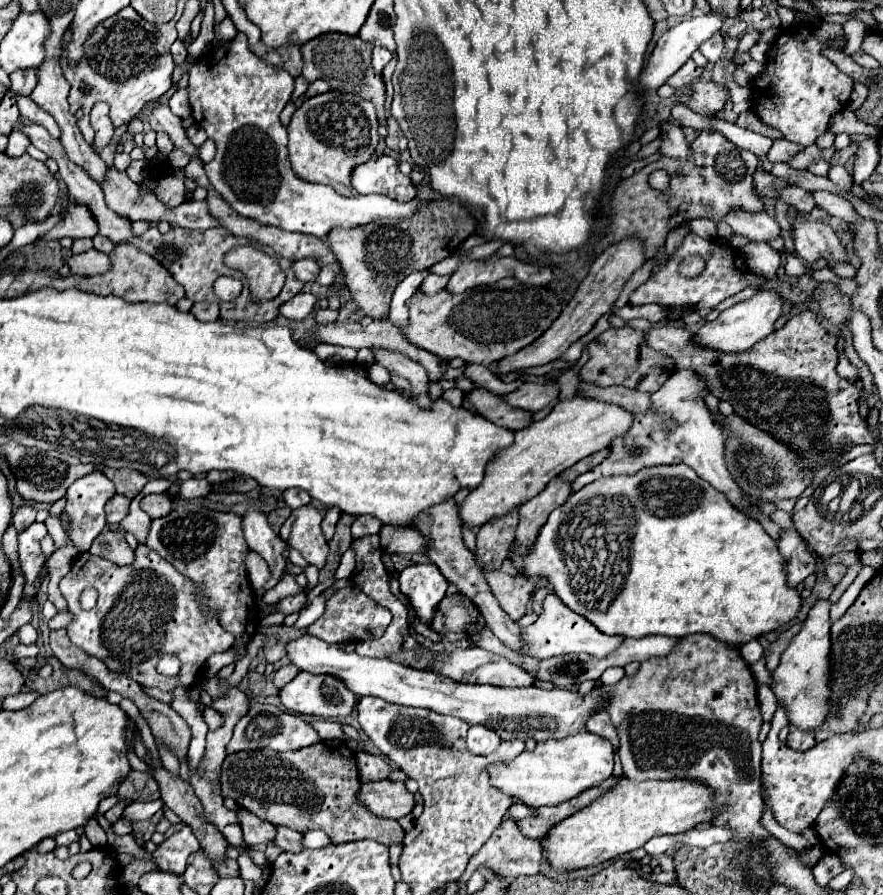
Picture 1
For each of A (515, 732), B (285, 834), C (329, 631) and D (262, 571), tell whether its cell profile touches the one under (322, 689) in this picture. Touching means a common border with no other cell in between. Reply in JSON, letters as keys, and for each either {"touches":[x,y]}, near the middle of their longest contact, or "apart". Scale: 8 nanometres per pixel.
{"A":{"touches":[334,676]},"B":"apart","C":"apart","D":"apart"}

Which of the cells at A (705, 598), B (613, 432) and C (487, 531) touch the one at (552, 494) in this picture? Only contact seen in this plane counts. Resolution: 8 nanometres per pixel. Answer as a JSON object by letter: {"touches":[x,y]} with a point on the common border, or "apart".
{"A":{"touches":[540,528]},"B":{"touches":[542,489]},"C":{"touches":[517,525]}}

